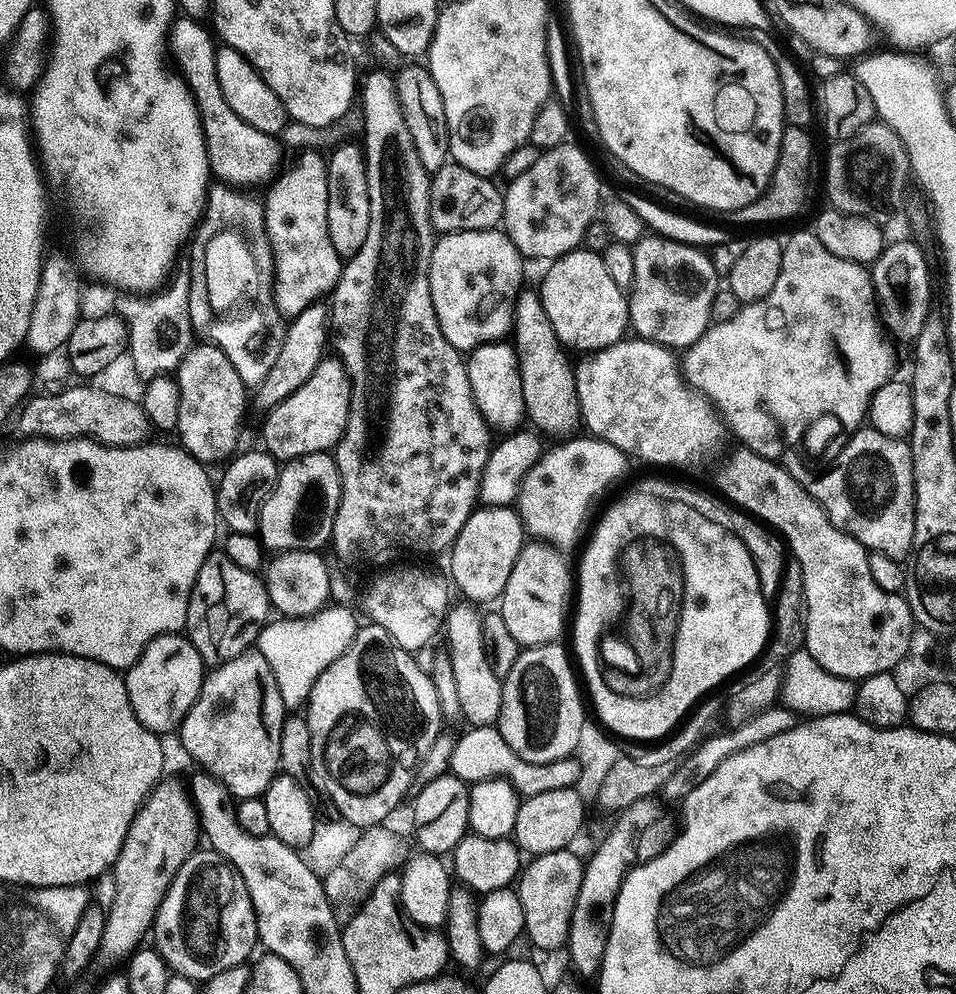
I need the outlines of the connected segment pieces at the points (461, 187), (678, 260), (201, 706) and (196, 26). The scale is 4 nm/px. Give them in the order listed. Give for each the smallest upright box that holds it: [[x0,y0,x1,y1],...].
[[430,162,504,233],[627,234,718,350],[180,650,286,801],[166,18,281,186]]

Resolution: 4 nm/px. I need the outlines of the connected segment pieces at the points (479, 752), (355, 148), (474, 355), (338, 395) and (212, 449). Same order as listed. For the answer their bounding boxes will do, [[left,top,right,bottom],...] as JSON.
[[448,727,580,797],[326,143,370,258],[467,342,525,430],[260,358,352,462],[174,342,246,466]]

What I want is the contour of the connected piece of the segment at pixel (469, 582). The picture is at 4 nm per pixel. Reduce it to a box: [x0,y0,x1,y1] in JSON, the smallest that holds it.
[450,506,526,606]

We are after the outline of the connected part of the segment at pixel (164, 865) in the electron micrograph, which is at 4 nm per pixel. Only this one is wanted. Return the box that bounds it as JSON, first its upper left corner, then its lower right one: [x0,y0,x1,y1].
[107,779,201,954]

